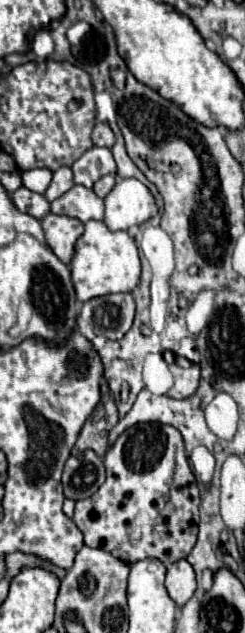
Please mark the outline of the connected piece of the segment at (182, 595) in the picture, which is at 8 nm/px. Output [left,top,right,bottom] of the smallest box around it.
[166,559,196,607]

